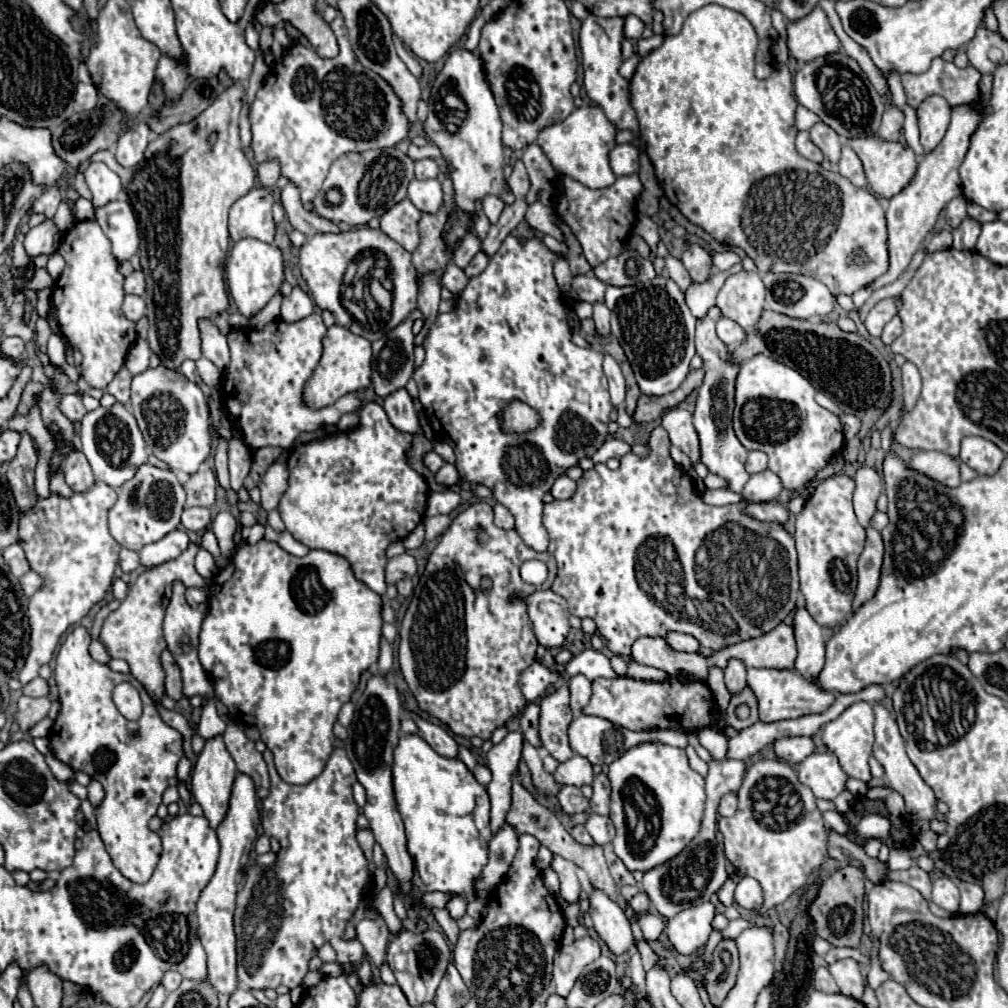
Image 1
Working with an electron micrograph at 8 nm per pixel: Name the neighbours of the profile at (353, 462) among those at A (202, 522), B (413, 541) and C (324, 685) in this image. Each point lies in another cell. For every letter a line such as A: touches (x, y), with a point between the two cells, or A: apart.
A: apart
B: touches (413, 530)
C: touches (351, 570)

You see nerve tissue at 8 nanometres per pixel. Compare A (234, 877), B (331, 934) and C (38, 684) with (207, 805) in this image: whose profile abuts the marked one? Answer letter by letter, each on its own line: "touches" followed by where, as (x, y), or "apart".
A: touches (228, 803)
B: touches (229, 753)
C: apart

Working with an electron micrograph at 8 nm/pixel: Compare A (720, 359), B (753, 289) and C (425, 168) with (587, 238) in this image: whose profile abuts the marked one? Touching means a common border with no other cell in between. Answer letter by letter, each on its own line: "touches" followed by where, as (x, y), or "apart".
A: apart
B: apart
C: apart

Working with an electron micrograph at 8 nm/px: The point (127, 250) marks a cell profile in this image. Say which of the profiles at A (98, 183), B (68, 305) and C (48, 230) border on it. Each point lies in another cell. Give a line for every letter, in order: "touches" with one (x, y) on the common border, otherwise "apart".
A: touches (108, 203)
B: touches (109, 240)
C: apart

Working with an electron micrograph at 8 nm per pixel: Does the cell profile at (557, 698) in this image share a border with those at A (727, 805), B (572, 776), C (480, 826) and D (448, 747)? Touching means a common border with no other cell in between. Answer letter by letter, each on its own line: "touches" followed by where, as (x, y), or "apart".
A: apart
B: touches (567, 759)
C: apart
D: apart

